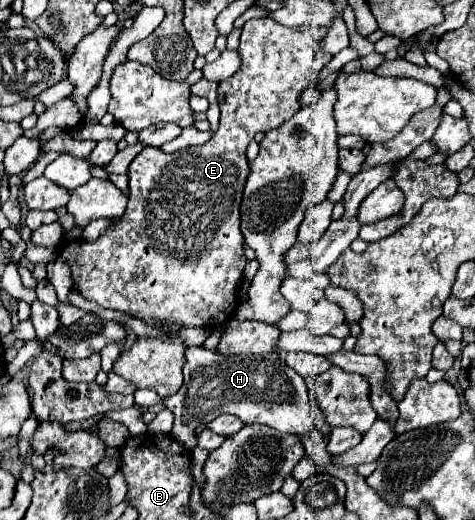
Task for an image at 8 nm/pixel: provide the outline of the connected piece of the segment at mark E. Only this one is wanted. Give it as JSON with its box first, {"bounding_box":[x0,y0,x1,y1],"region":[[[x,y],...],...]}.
{"bounding_box":[60,19,330,329],"region":[[[250,19],[244,27],[242,27],[242,37],[240,37],[240,47],[238,47],[238,53],[240,53],[240,59],[242,59],[242,65],[240,69],[228,77],[226,81],[220,83],[218,87],[218,105],[220,105],[220,125],[216,129],[216,133],[212,135],[212,139],[200,147],[186,147],[186,149],[180,149],[176,153],[164,153],[160,151],[158,147],[144,147],[136,159],[130,163],[128,167],[128,175],[130,175],[130,195],[128,195],[128,207],[126,207],[126,215],[122,217],[122,221],[118,223],[116,229],[104,233],[100,239],[88,243],[88,241],[72,241],[62,253],[60,257],[70,265],[72,269],[72,283],[74,283],[74,289],[86,297],[88,301],[96,303],[98,307],[104,307],[104,309],[118,309],[118,311],[126,311],[134,317],[138,317],[140,321],[144,323],[156,323],[156,321],[168,321],[168,323],[178,323],[182,327],[202,327],[202,329],[212,329],[212,327],[218,327],[222,323],[226,323],[236,307],[238,307],[238,289],[240,289],[240,281],[244,277],[244,267],[246,267],[246,257],[244,257],[244,239],[242,239],[242,233],[240,233],[240,201],[242,201],[242,191],[244,191],[244,185],[246,185],[246,179],[250,175],[250,165],[248,165],[248,159],[246,159],[246,147],[248,143],[254,139],[254,135],[258,131],[272,131],[276,127],[280,127],[284,121],[288,121],[298,109],[300,109],[300,103],[298,103],[298,95],[302,89],[310,87],[320,69],[330,61],[330,55],[324,55],[320,51],[320,39],[326,35],[326,27],[310,27],[310,25],[302,25],[302,27],[284,27],[284,25],[278,25],[274,19]]]}

